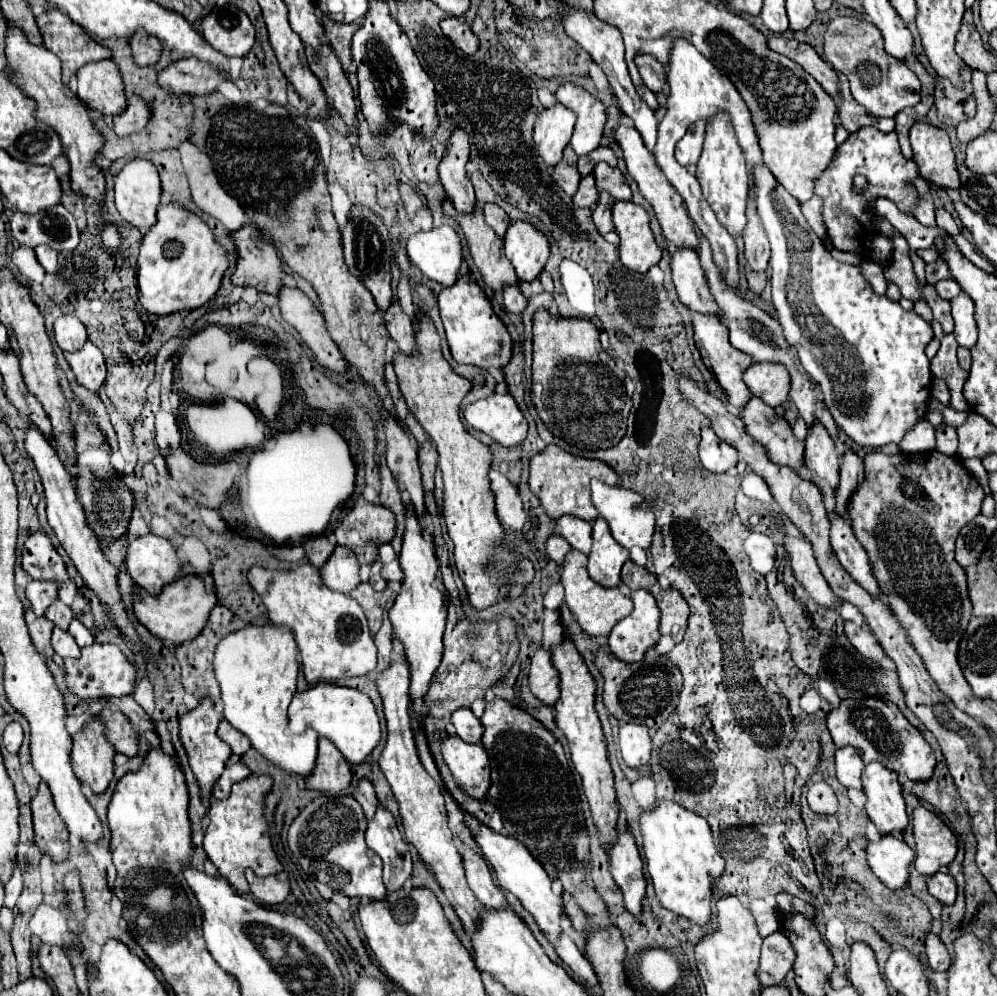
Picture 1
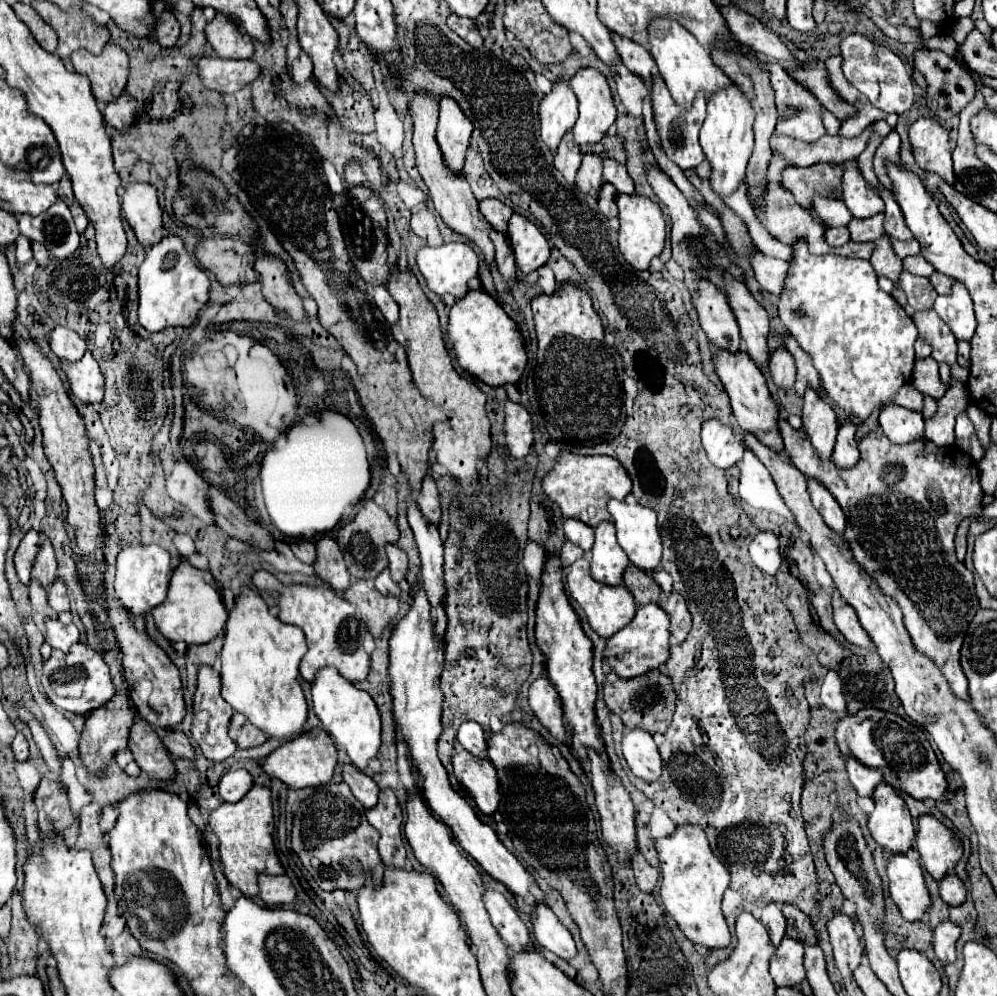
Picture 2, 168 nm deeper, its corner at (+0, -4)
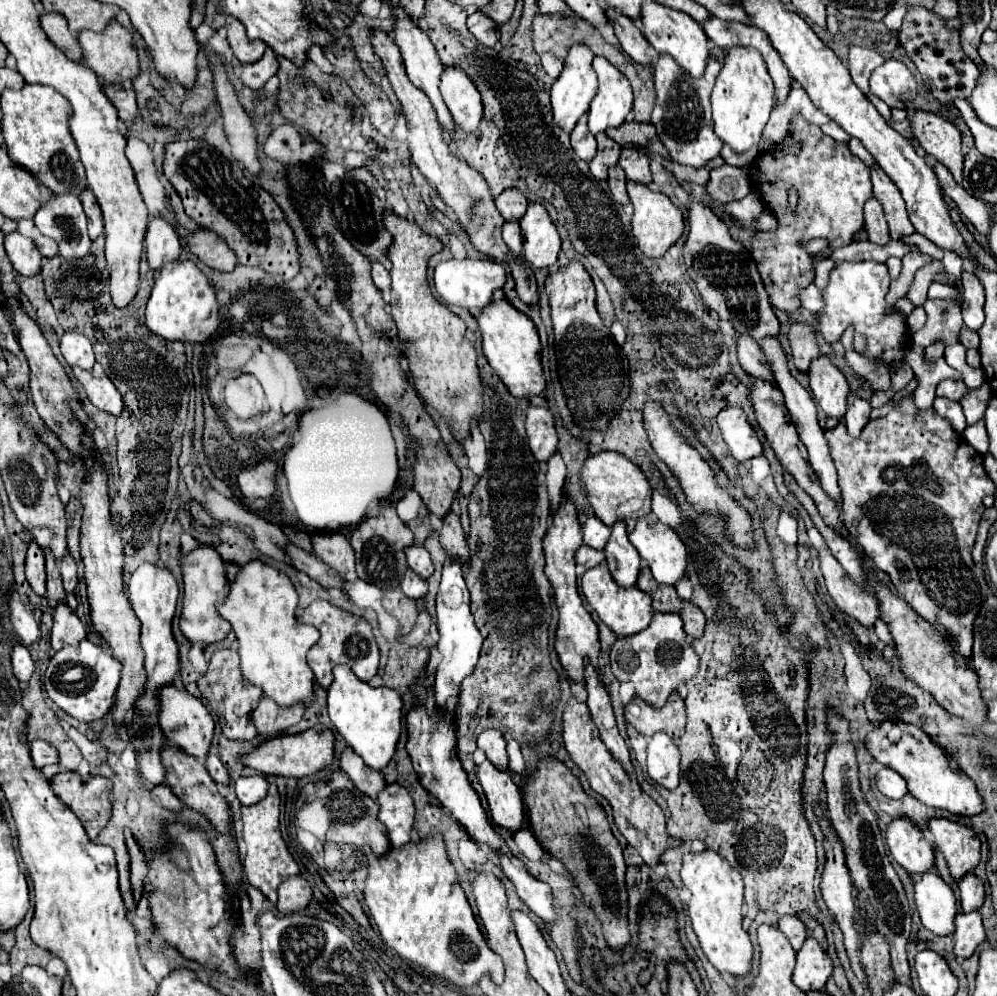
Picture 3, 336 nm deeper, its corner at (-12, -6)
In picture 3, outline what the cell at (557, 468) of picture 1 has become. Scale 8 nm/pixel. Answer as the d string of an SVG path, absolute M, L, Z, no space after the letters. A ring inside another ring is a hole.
M601 451L601 453L595 453L595 455L589 455L583 469L581 469L581 483L585 487L585 495L589 499L589 505L593 507L593 513L595 517L599 517L605 525L613 525L617 519L623 519L627 523L627 529L631 531L633 529L633 523L637 519L637 515L647 515L651 511L651 485L647 481L647 477L643 475L643 471L633 463L629 461L625 455L621 453L615 453L615 451ZM629 501L641 501L641 511L635 511L631 515L617 515L623 507L623 503L629 503Z

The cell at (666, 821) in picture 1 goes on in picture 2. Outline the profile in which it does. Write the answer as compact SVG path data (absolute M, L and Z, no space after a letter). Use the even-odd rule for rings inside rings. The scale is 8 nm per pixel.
M679 825L673 835L657 839L657 851L663 873L661 899L683 935L709 949L727 947L731 943L731 935L721 911L721 899L729 887L729 871L713 855L705 833L697 825Z

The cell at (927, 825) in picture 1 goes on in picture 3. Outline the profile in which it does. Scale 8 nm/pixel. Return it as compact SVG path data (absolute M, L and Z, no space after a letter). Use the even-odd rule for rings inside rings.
M931 819L929 831L933 833L933 843L943 853L955 881L979 865L981 843L973 829L949 819Z

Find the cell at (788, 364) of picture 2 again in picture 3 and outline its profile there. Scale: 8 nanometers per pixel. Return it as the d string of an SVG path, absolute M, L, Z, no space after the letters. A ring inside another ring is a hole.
M793 325L789 331L789 343L791 343L793 367L801 373L807 373L811 361L821 355L817 349L813 329L809 325Z

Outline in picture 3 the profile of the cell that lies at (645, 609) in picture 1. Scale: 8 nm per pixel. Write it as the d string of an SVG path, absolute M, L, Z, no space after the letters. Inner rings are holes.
M655 613L647 629L621 637L611 649L611 669L619 681L631 681L635 691L647 703L661 707L665 699L679 687L679 683L689 681L699 667L699 657L687 641L683 631L683 621L673 613Z

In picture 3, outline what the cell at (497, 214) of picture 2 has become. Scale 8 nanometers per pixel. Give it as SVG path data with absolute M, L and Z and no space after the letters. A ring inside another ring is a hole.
M509 189L503 191L497 199L495 199L495 207L497 211L503 215L505 221L513 221L513 219L521 219L527 211L527 199L521 191L517 189Z

